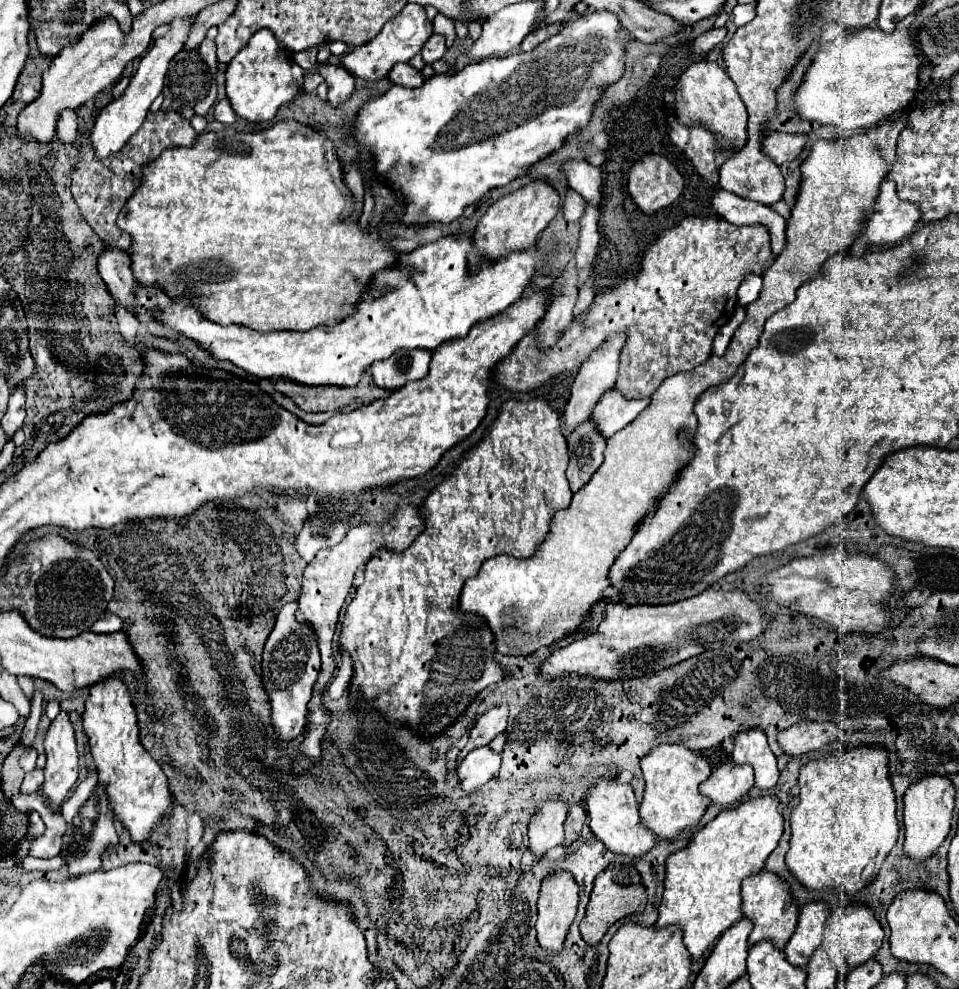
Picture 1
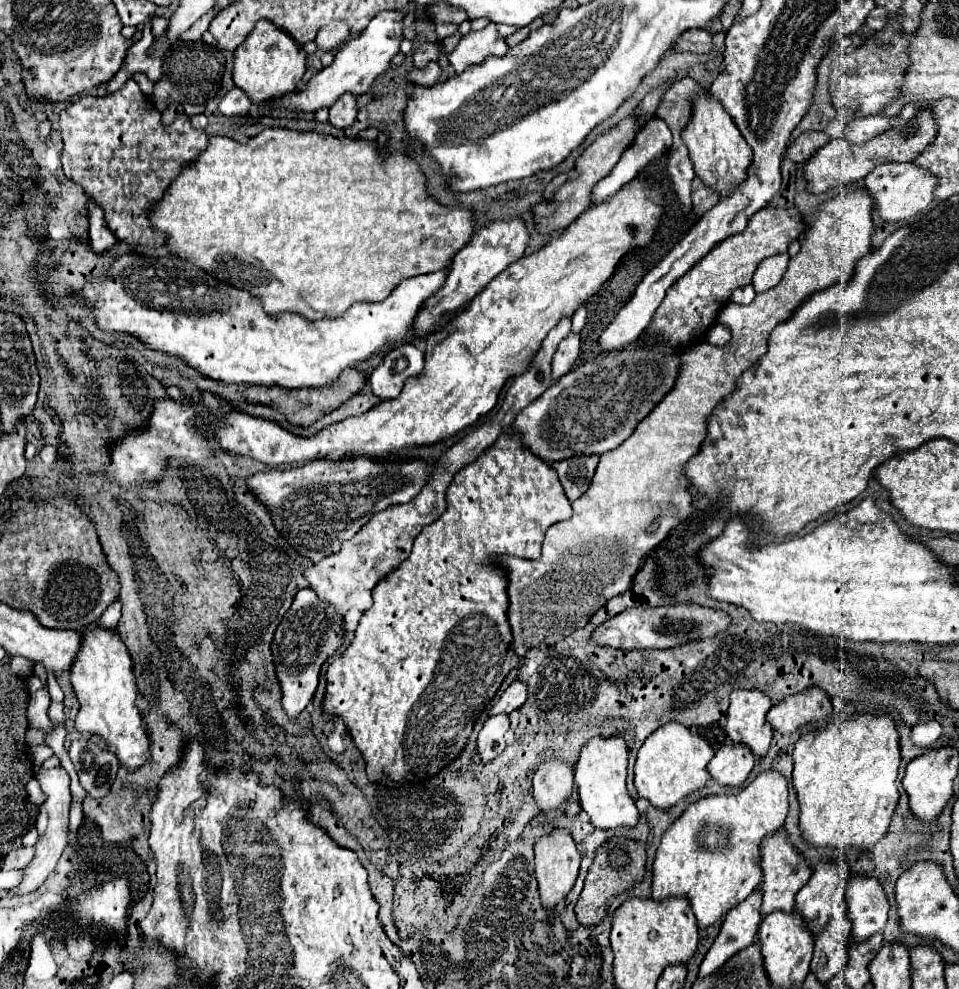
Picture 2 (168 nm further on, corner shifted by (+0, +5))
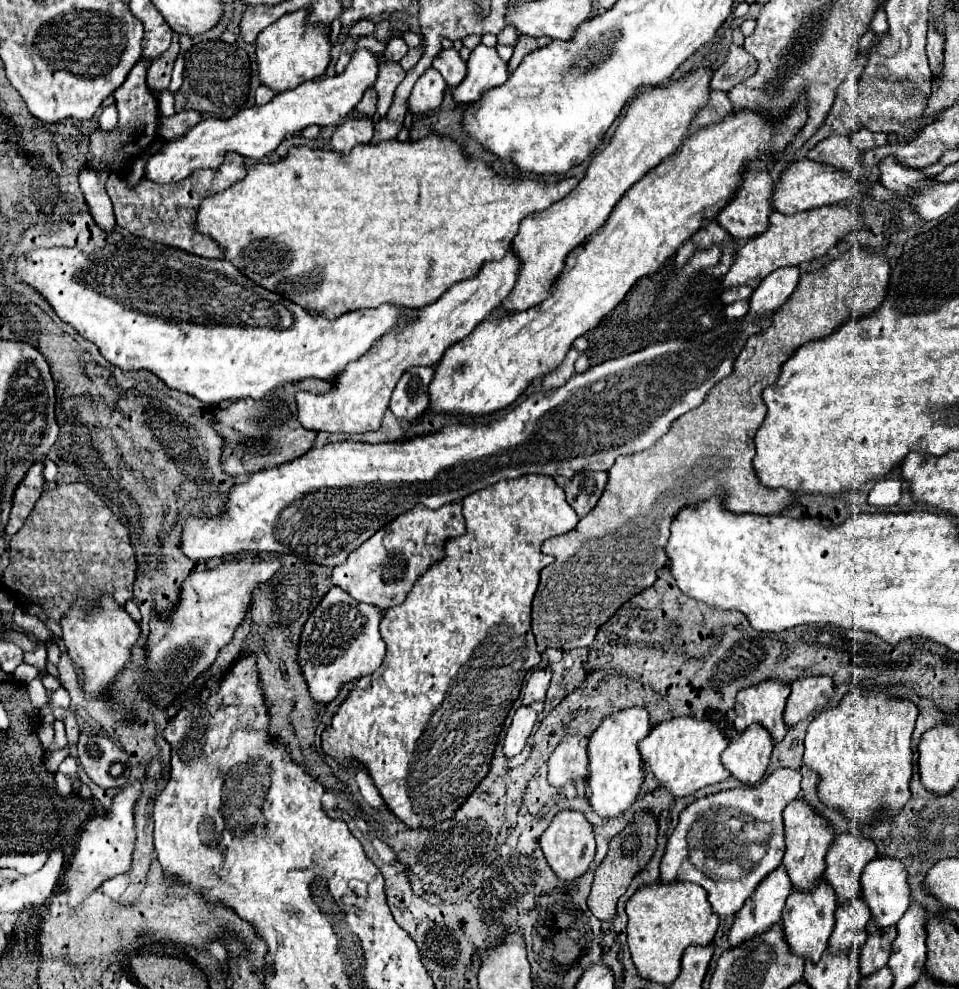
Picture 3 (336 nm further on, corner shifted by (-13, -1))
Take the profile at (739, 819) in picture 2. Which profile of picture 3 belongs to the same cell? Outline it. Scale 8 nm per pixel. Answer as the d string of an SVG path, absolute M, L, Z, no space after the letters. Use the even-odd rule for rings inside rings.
M779 768L757 786L741 786L727 792L717 792L691 802L671 834L665 856L661 860L661 882L695 882L707 890L713 912L719 918L737 914L745 900L773 870L779 868L785 842L783 842L783 810L789 802L797 800L801 792L801 774L791 768ZM691 858L701 858L703 864L721 866L721 872L745 872L741 878L723 880L713 878L711 870L703 870L701 864L693 864Z

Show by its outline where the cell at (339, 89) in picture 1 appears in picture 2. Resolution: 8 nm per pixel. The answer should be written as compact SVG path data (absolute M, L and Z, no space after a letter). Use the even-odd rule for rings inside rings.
M344 94L332 108L328 122L336 128L350 128L356 122L356 98L352 94Z

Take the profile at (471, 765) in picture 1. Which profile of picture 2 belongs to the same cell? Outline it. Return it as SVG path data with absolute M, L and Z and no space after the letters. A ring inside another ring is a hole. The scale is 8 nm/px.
M496 714L490 716L484 724L484 728L478 734L478 754L482 762L494 760L500 752L506 748L504 734L510 730L510 716L508 714Z

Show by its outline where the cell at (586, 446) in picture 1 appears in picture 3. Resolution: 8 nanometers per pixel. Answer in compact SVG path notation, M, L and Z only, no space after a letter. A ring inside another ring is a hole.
M579 472L573 478L559 476L557 484L565 490L567 502L575 508L575 512L585 516L601 498L607 484L607 472Z

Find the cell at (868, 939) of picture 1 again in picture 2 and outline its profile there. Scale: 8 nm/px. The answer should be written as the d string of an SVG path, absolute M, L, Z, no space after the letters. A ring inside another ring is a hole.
M854 876L846 884L846 902L852 920L854 940L864 940L886 926L888 898L874 876Z

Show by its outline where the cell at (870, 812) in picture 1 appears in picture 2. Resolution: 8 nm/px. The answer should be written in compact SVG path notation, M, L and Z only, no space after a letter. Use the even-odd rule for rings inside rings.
M856 714L850 720L828 722L826 726L808 732L794 744L794 790L800 802L800 826L806 842L814 846L874 846L886 834L890 818L898 802L896 776L900 766L900 736L890 716Z

